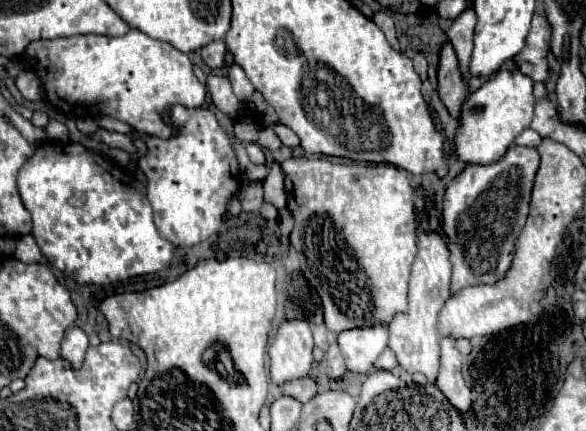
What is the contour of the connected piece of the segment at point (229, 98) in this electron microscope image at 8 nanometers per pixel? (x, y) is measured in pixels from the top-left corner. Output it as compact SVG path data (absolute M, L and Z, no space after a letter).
M210 74L210 76L206 76L206 86L208 86L208 92L212 96L212 104L216 108L220 108L224 114L228 114L230 118L236 118L240 100L236 98L236 94L232 90L230 80L216 76L216 74Z

